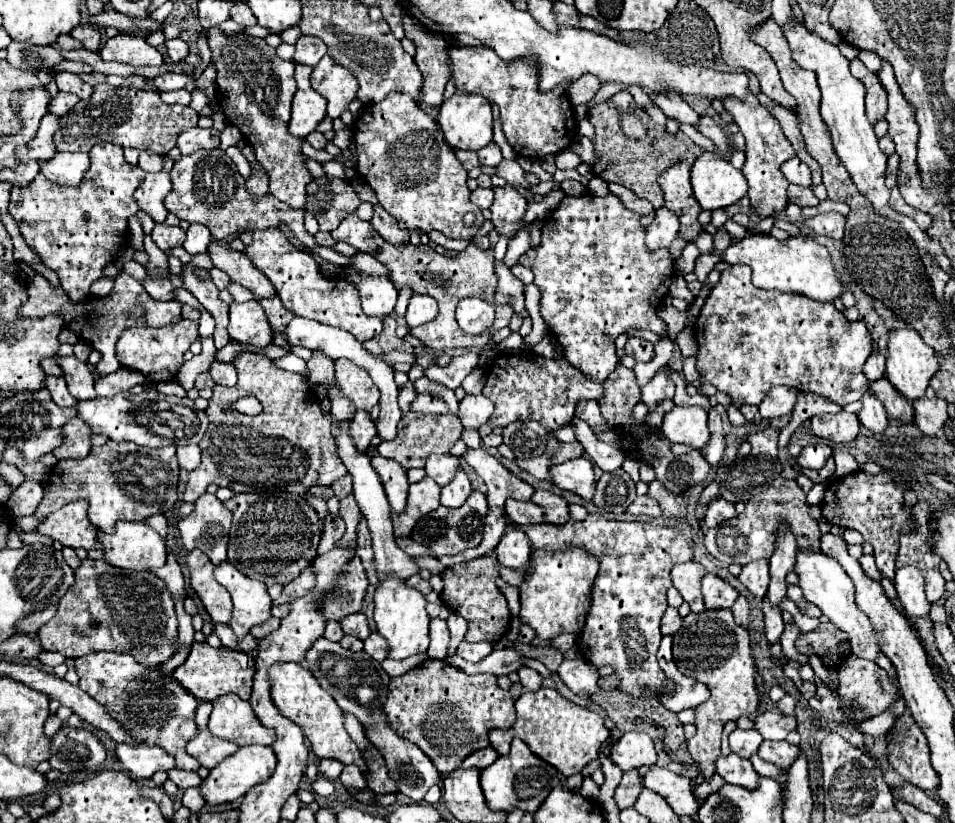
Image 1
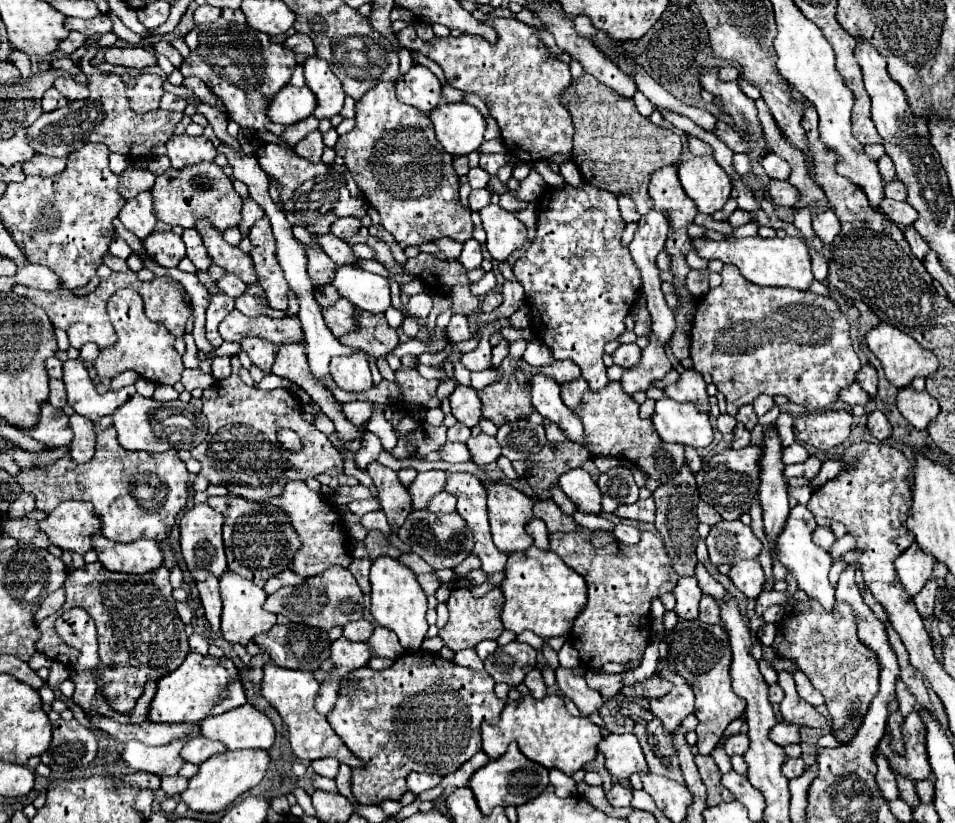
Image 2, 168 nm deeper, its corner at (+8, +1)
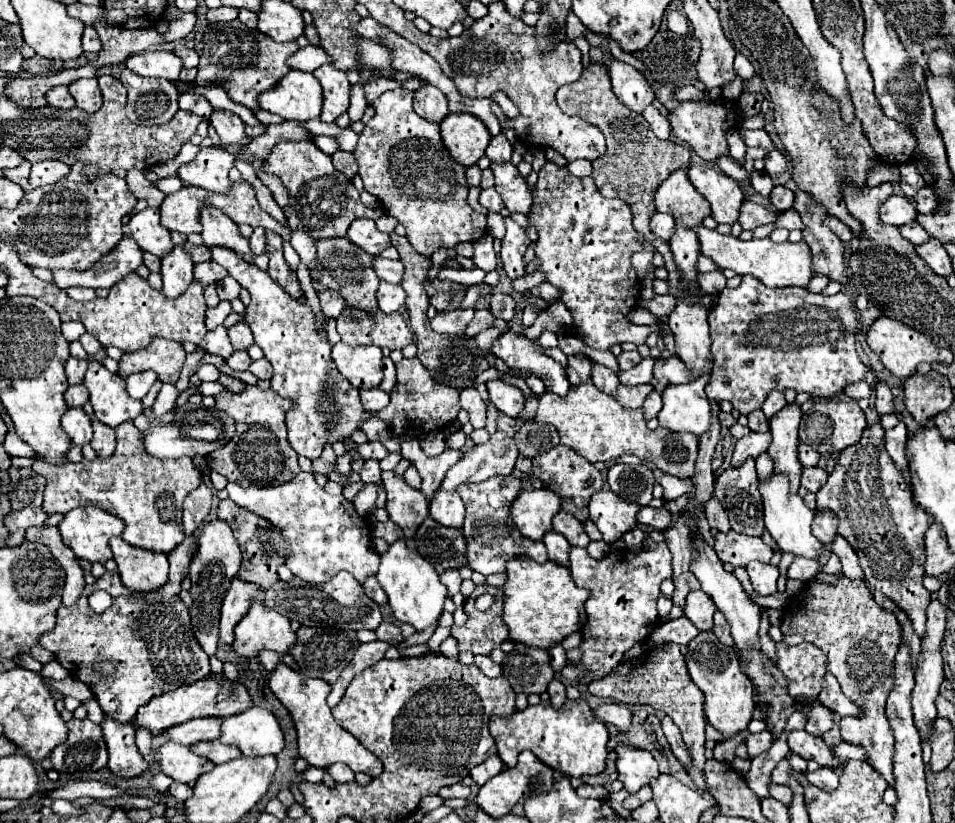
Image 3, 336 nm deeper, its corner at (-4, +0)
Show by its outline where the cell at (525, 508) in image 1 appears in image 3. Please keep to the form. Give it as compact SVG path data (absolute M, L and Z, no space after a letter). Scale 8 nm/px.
M546 533L544 535L544 543L548 549L548 559L552 559L554 563L560 563L564 567L568 567L568 557L570 557L570 543L560 535L560 533Z

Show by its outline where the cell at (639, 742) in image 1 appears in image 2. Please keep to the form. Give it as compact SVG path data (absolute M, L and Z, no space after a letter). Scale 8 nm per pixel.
M610 734L608 738L604 738L598 744L598 750L604 754L606 768L608 768L608 772L614 778L630 778L630 774L634 774L634 772L648 772L648 766L646 766L646 760L644 760L640 742L632 734Z

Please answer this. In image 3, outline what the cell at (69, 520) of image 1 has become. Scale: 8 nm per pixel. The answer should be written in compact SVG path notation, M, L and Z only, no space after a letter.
M86 505L86 507L76 507L72 509L64 521L58 525L64 545L68 545L78 559L86 559L90 563L106 563L108 559L112 559L112 551L110 551L110 537L114 535L122 535L124 531L124 521L120 521L120 517L110 515L94 505Z

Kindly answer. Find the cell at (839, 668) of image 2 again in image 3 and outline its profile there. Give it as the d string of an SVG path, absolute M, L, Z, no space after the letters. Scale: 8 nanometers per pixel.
M836 573L836 583L818 583L808 581L800 597L790 597L788 609L782 615L780 631L786 645L798 645L800 641L810 641L828 655L828 671L838 679L842 693L852 699L856 705L864 707L864 717L846 717L840 721L840 733L844 741L858 743L868 751L868 763L894 785L892 777L892 753L894 737L884 715L886 699L892 691L892 669L894 655L900 647L902 629L894 613L882 609L864 579L852 581Z

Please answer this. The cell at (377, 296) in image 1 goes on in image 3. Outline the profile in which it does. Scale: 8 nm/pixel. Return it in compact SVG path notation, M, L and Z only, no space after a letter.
M380 281L380 289L378 289L378 305L380 311L390 315L394 311L398 311L406 301L406 293L400 285L392 285L386 281Z

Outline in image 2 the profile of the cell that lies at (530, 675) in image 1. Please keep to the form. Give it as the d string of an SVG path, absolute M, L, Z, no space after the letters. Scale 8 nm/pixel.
M534 668L534 670L530 670L530 672L526 674L524 684L528 686L530 696L534 696L534 698L542 698L542 696L546 696L546 684L544 684L542 674L540 674L538 668Z

